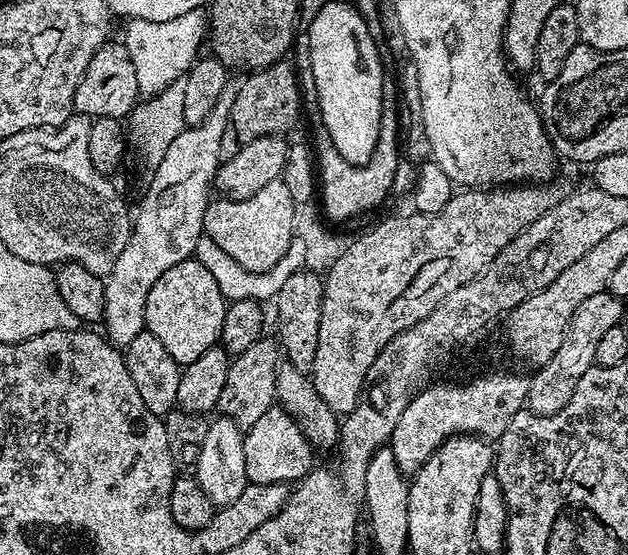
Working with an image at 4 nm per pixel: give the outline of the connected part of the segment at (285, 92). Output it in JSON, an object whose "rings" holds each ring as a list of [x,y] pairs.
{"rings":[[[279,62],[251,71],[246,81],[238,84],[238,93],[236,102],[232,102],[232,114],[228,114],[228,122],[224,130],[224,138],[220,138],[220,161],[232,158],[245,144],[252,142],[261,136],[282,136],[293,126],[297,120],[300,120],[300,109],[302,106],[302,93],[298,88],[299,73],[296,71],[293,63]]]}

